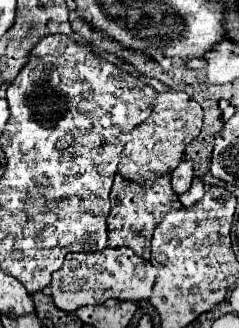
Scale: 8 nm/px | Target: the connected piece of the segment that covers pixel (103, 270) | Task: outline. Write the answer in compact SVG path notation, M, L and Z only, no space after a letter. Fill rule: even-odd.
M105 248L101 252L75 252L67 254L63 266L53 272L51 296L57 308L75 312L81 306L103 304L109 298L117 300L147 300L155 282L155 270L151 262L139 258L129 248Z

